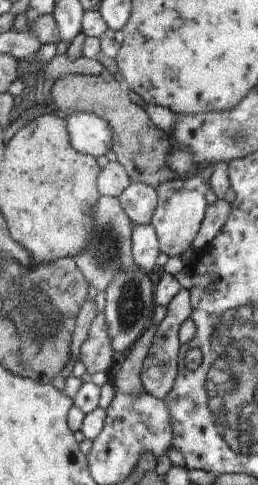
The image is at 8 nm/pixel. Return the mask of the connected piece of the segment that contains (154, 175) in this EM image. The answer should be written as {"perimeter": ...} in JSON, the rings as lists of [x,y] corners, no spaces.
{"perimeter":[[[104,68],[99,75],[61,75],[53,83],[51,95],[50,102],[54,102],[57,109],[63,111],[67,117],[74,113],[89,112],[110,122],[113,127],[113,151],[117,156],[116,161],[126,166],[126,172],[130,174],[133,183],[146,183],[157,189],[159,184],[172,176],[165,163],[169,155],[169,137],[151,123],[143,107],[131,101],[129,91],[123,93],[121,85],[115,81],[115,77],[107,68]]]}

